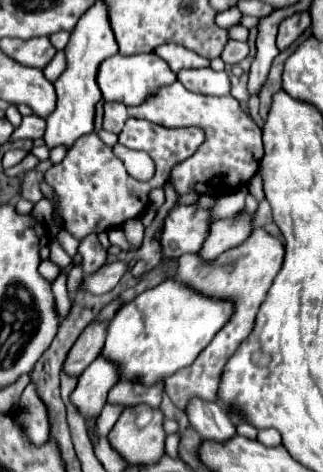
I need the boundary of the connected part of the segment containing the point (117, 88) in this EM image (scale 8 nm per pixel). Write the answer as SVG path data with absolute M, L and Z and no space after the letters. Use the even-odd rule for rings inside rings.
M143 53L143 55L113 55L105 59L99 67L99 89L103 93L105 101L123 101L125 105L139 105L147 95L153 95L159 87L175 83L175 73L167 67L163 59L159 59L155 53Z

